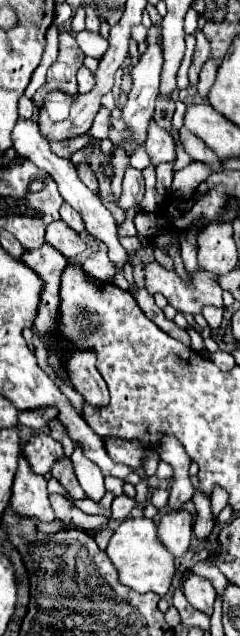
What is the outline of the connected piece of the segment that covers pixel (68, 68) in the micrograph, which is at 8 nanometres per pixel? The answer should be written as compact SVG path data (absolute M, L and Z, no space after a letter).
M59 33L59 57L47 71L47 81L41 85L41 89L33 95L33 103L41 107L45 101L45 95L59 89L63 93L75 95L77 93L77 79L75 71L83 65L83 51L79 49L75 37L71 33Z

